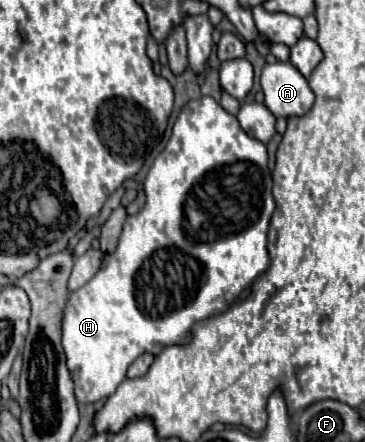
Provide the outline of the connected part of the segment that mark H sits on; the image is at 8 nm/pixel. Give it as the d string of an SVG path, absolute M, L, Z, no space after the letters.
M200 97L200 99L188 101L180 109L176 123L172 127L170 141L166 143L164 151L154 159L154 163L144 179L144 189L146 189L146 203L136 215L126 217L116 251L106 255L104 267L84 287L80 287L78 291L74 291L70 295L70 305L66 307L66 315L62 321L62 345L64 345L66 359L68 359L68 369L74 377L74 393L76 393L78 403L94 403L94 401L110 397L116 391L116 387L126 379L128 365L134 359L138 359L142 353L156 355L164 347L190 343L192 327L198 321L206 321L206 319L216 317L216 315L224 313L226 309L230 309L234 305L234 299L246 287L250 287L250 283L254 283L258 279L258 275L262 275L270 265L270 257L268 257L268 249L266 249L266 233L268 233L270 217L276 209L276 201L272 197L272 177L268 171L266 145L260 143L258 139L246 135L244 129L238 125L238 119L234 115L226 113L212 97Z

